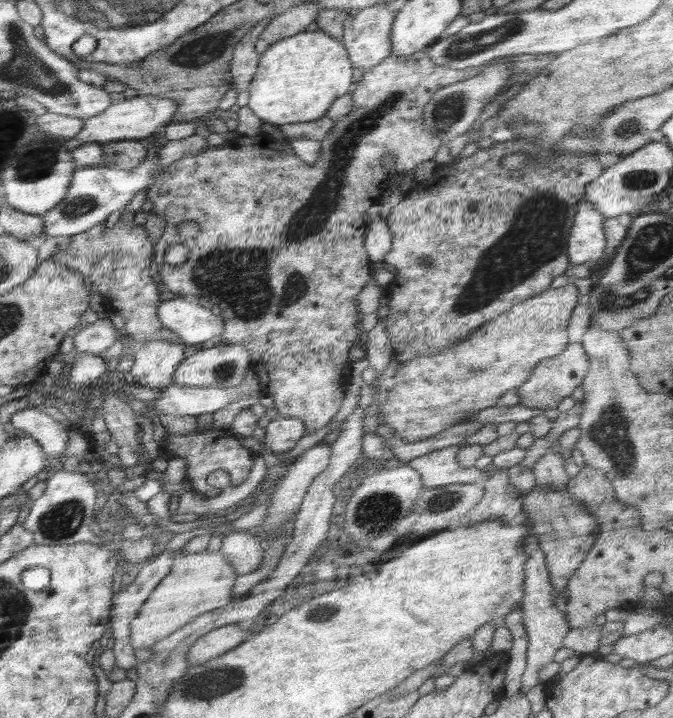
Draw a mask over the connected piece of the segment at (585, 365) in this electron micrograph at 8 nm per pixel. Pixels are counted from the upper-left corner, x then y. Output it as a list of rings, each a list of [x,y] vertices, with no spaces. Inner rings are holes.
[[[568,343],[566,349],[557,356],[544,358],[531,373],[525,384],[519,387],[521,402],[518,405],[534,407],[545,412],[556,408],[566,397],[570,397],[581,386],[590,369],[590,360],[581,343]]]

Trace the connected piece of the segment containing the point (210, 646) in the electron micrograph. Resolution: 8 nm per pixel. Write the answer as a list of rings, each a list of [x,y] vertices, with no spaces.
[[[238,622],[219,626],[205,636],[202,636],[196,643],[188,648],[189,666],[206,661],[228,652],[228,650],[239,646],[246,636],[250,636],[250,623]]]

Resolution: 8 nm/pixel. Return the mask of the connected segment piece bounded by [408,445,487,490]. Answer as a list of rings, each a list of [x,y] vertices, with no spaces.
[[[454,445],[434,450],[408,463],[420,473],[424,490],[448,484],[476,483],[487,476],[485,470],[460,465],[456,461],[460,449],[459,445]]]

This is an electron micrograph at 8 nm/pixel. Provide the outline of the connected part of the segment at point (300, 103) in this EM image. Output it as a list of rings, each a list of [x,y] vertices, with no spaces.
[[[304,31],[282,39],[261,54],[248,86],[247,107],[273,125],[312,122],[325,116],[332,102],[350,90],[352,61],[338,38],[324,31]]]

